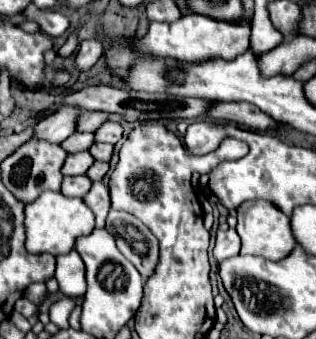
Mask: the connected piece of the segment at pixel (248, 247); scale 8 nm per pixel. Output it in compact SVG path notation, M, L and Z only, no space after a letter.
M263 200L245 202L243 206L237 208L237 220L239 220L237 234L241 236L241 254L253 254L253 256L261 256L265 260L277 262L277 260L283 260L295 248L289 216L285 216L269 202L263 202Z

